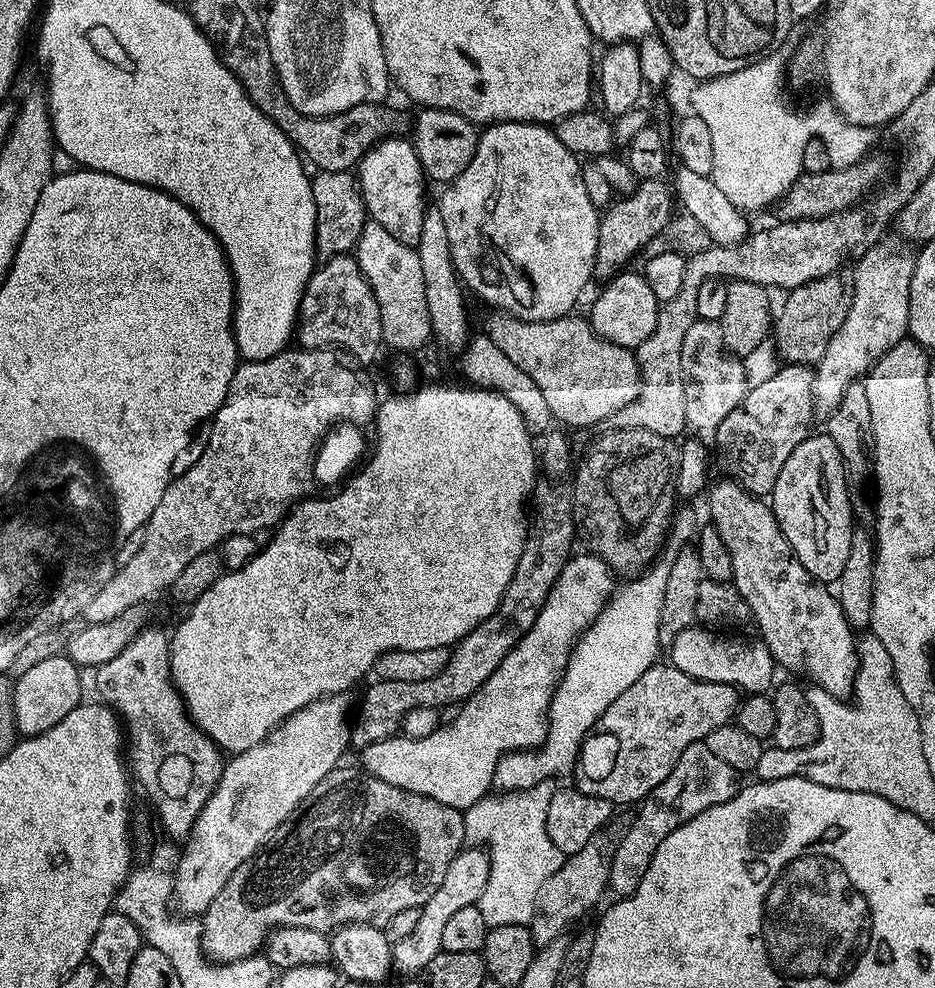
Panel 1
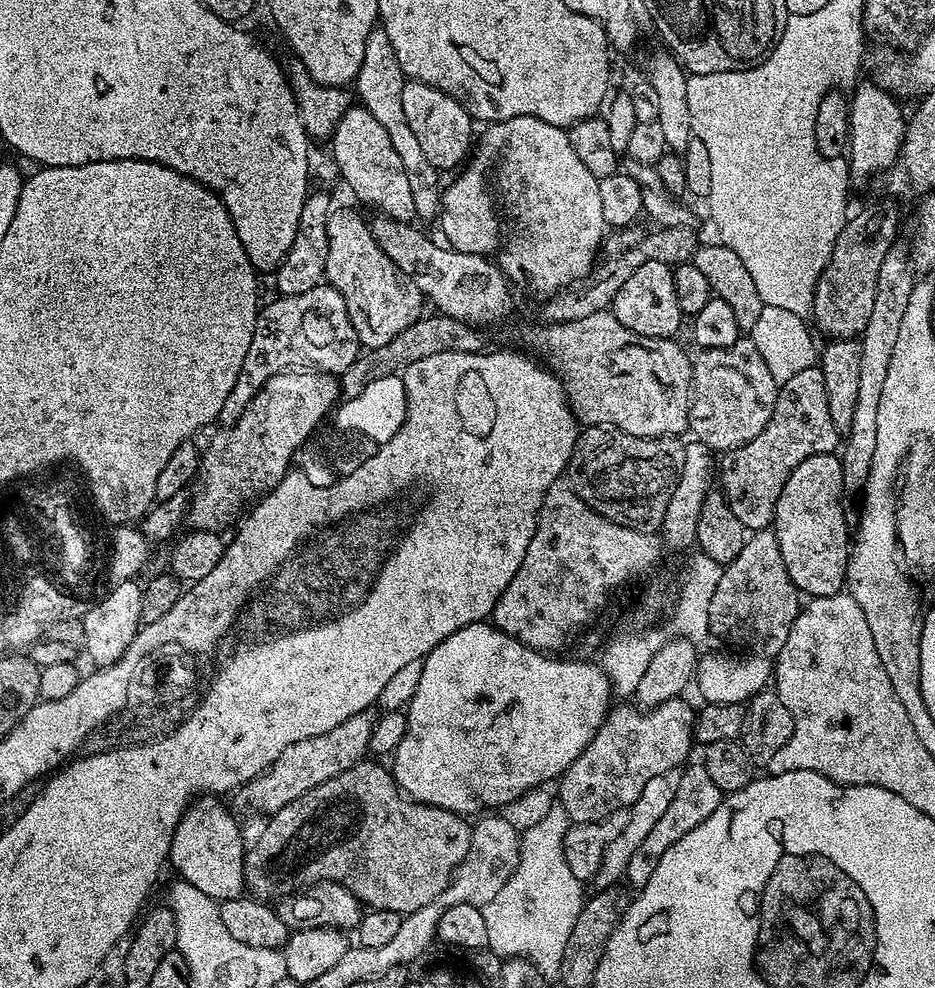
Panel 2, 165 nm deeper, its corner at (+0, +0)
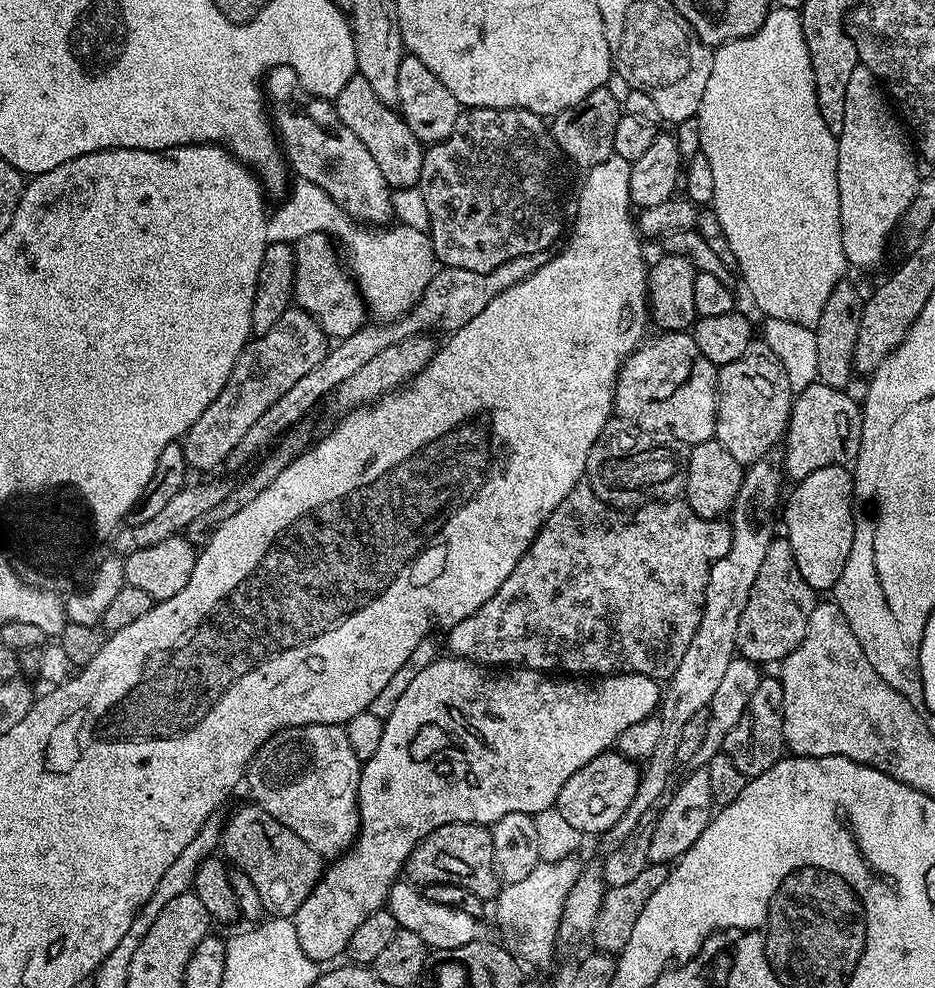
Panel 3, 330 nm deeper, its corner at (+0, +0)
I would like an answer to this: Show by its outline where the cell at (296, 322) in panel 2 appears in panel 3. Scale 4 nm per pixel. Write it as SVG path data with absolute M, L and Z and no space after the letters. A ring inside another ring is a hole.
M289 306L286 314L266 330L266 334L249 339L248 344L240 351L238 362L222 386L222 394L206 406L202 418L190 426L182 438L184 458L189 469L208 472L225 463L234 446L240 442L246 430L261 418L286 390L297 382L298 378L318 366L326 358L330 349L329 337L324 335L312 316L301 308Z

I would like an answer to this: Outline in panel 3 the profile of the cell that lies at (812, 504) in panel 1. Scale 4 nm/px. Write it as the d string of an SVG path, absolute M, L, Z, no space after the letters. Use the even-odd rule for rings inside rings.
M845 465L822 466L822 470L814 470L804 480L795 485L792 493L787 493L782 504L782 528L786 538L794 550L794 562L798 566L798 574L806 578L806 582L817 594L831 593L835 589L838 578L842 578L842 570L846 570L846 558L850 558L850 550L854 546L854 476Z

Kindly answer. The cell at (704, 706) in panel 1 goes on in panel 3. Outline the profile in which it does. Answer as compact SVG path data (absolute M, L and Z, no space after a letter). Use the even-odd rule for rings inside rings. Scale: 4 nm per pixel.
M616 750L602 752L566 779L554 807L558 814L562 814L562 818L566 818L566 822L570 822L570 826L574 826L574 830L581 834L588 832L607 834L610 826L614 826L614 822L618 822L618 818L626 814L626 806L634 802L640 774L641 769L637 761L627 760Z

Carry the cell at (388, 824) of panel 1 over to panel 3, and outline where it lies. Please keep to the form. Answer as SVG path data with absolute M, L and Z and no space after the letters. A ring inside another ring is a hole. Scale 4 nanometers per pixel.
M454 822L438 827L412 849L404 863L403 875L417 886L462 886L462 890L470 890L470 894L485 902L495 901L496 893L502 887L502 881L496 874L492 834L483 824Z

